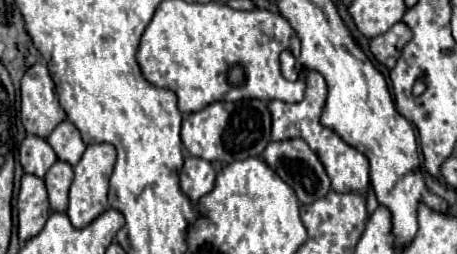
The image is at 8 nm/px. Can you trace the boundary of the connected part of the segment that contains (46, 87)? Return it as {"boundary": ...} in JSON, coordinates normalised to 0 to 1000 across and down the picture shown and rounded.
{"boundary":[[[96,240],[53,287],[44,358],[44,469],[57,524],[101,547],[144,469],[144,445],[127,406],[127,366]]]}

